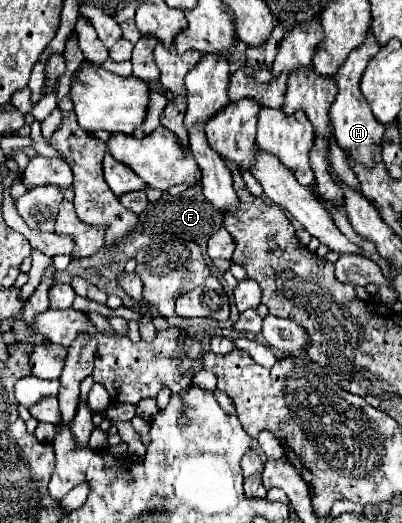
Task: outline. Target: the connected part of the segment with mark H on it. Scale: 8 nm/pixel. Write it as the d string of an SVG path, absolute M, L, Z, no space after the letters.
M369 34L365 44L349 54L347 62L339 68L339 74L337 74L337 90L339 92L337 92L335 102L331 106L331 126L333 126L335 142L343 148L343 152L351 160L363 164L365 168L371 168L381 162L381 142L383 142L383 132L385 132L385 126L375 120L375 116L371 114L371 108L367 106L367 102L363 100L363 94L359 90L361 74L363 74L367 62L377 52L379 52L379 44L373 40L373 34Z

